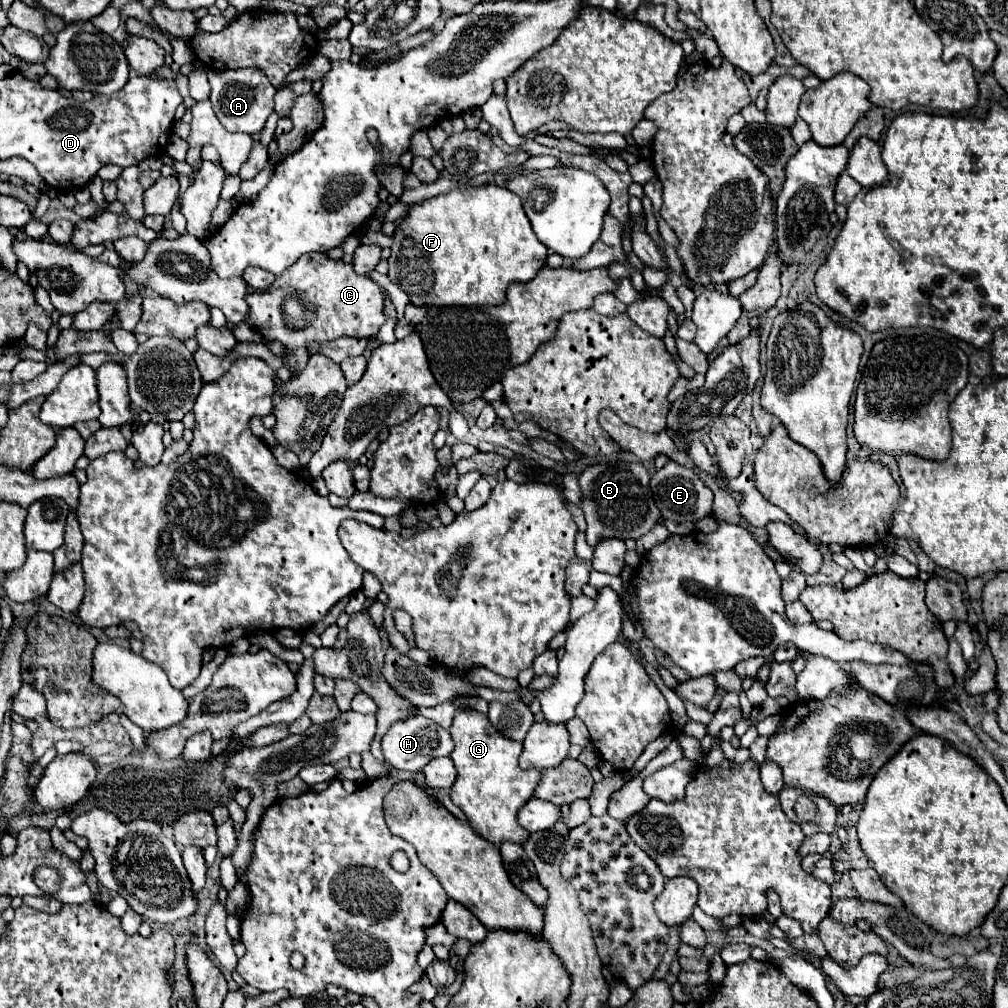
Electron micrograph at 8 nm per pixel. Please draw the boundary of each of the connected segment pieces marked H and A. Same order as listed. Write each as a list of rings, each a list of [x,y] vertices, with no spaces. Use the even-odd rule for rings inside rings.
[[[414,715],[404,721],[392,723],[390,729],[386,731],[386,735],[382,737],[380,745],[382,745],[382,753],[384,753],[386,761],[392,763],[392,767],[400,769],[400,771],[422,771],[422,767],[426,763],[430,763],[436,757],[446,757],[452,751],[450,733],[444,727],[440,727],[438,723],[434,723],[432,719],[422,717],[422,715]]]
[[[254,67],[208,71],[208,81],[212,87],[210,101],[214,105],[214,113],[228,131],[234,131],[234,133],[240,131],[240,133],[254,135],[264,127],[268,115],[274,111],[276,89],[268,81],[268,77]]]

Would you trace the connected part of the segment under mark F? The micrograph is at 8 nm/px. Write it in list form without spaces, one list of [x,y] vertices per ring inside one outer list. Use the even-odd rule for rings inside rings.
[[[486,183],[486,185],[470,187],[470,189],[452,189],[450,193],[444,193],[444,195],[438,195],[438,197],[432,197],[432,199],[426,199],[422,203],[412,205],[408,215],[400,221],[400,225],[394,233],[392,257],[388,259],[388,263],[390,263],[388,277],[394,283],[400,283],[398,287],[410,297],[410,303],[414,303],[414,305],[436,305],[436,307],[446,307],[446,305],[458,305],[458,307],[464,307],[464,305],[502,305],[504,299],[506,299],[508,287],[512,283],[528,283],[544,267],[546,257],[548,257],[548,249],[534,235],[534,231],[530,227],[530,221],[526,219],[526,213],[522,211],[520,199],[512,191],[508,191],[506,187]]]

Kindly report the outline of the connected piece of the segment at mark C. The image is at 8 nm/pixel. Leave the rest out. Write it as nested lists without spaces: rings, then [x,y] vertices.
[[[320,253],[304,255],[302,259],[298,259],[298,263],[294,263],[282,275],[276,277],[276,281],[272,283],[272,291],[270,287],[266,291],[252,291],[246,295],[246,303],[250,305],[248,325],[256,329],[266,341],[280,341],[290,349],[290,353],[282,359],[288,367],[298,369],[294,375],[298,375],[300,369],[306,367],[310,357],[306,347],[310,343],[326,343],[338,337],[376,337],[380,325],[386,321],[384,293],[380,285],[368,275],[358,275],[350,263],[334,261]]]

